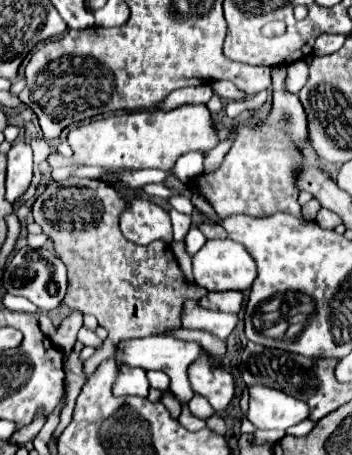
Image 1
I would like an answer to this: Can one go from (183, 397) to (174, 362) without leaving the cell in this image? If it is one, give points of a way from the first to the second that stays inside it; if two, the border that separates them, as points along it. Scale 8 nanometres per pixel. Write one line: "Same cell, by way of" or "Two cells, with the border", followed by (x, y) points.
Same cell, by way of (179, 380)

